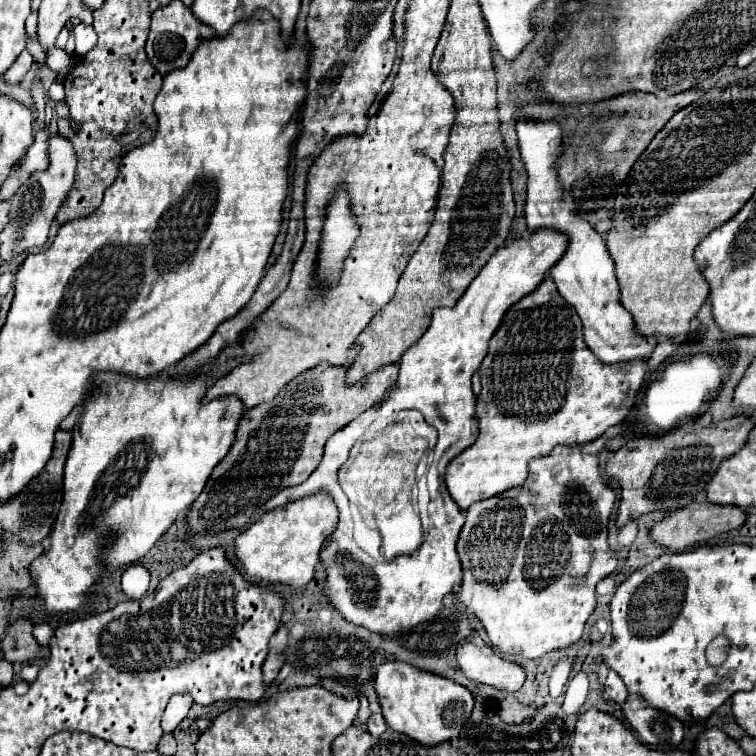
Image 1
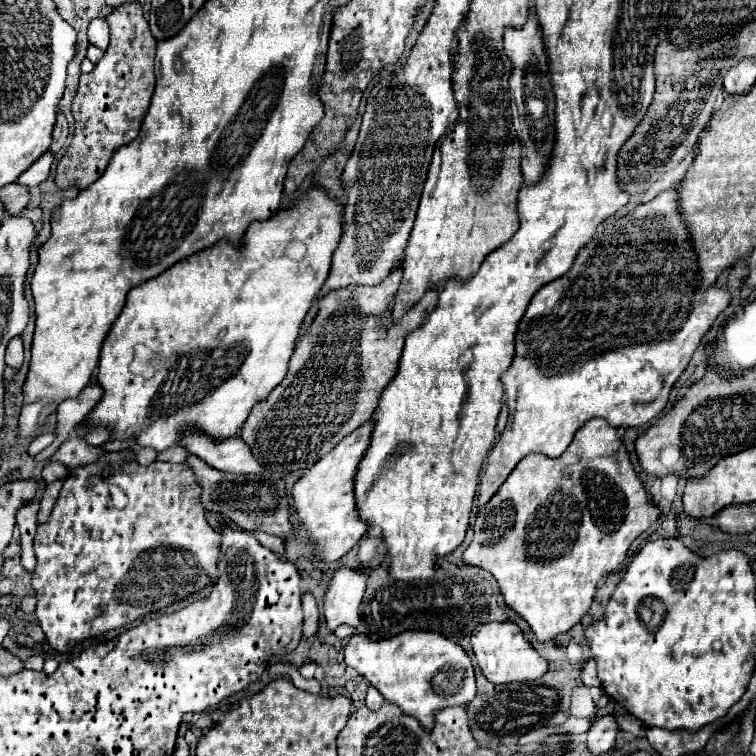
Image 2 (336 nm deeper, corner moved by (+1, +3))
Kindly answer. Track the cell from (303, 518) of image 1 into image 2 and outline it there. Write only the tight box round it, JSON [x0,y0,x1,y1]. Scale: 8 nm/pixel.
[291,421,373,563]

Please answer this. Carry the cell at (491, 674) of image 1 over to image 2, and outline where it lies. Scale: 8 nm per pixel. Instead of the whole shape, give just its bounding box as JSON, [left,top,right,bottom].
[471,621,547,685]

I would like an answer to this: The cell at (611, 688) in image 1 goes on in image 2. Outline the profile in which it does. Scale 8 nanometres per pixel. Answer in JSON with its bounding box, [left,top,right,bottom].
[587,713,619,753]

